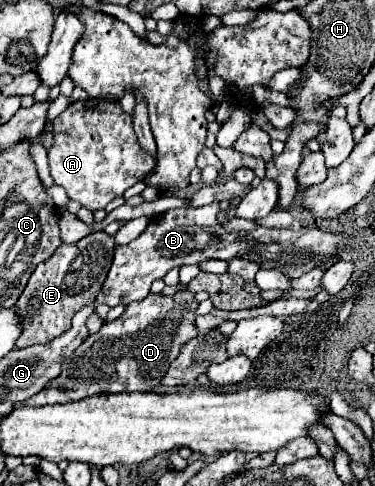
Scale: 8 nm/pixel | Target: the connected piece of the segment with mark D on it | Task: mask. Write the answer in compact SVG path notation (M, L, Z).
M186 289L172 295L172 297L162 297L162 295L148 295L148 299L142 299L140 303L130 303L122 317L118 317L112 323L104 323L102 329L94 335L88 335L84 343L64 359L62 363L62 373L48 383L40 393L36 393L32 399L28 399L30 407L40 407L40 405L54 405L54 403L66 403L70 399L82 399L94 393L122 393L122 391L140 391L148 393L154 391L160 385L160 379L166 375L170 363L180 355L182 345L186 345L190 339L198 335L198 329L194 325L196 321L196 307L198 303L194 301L194 293L188 293Z

